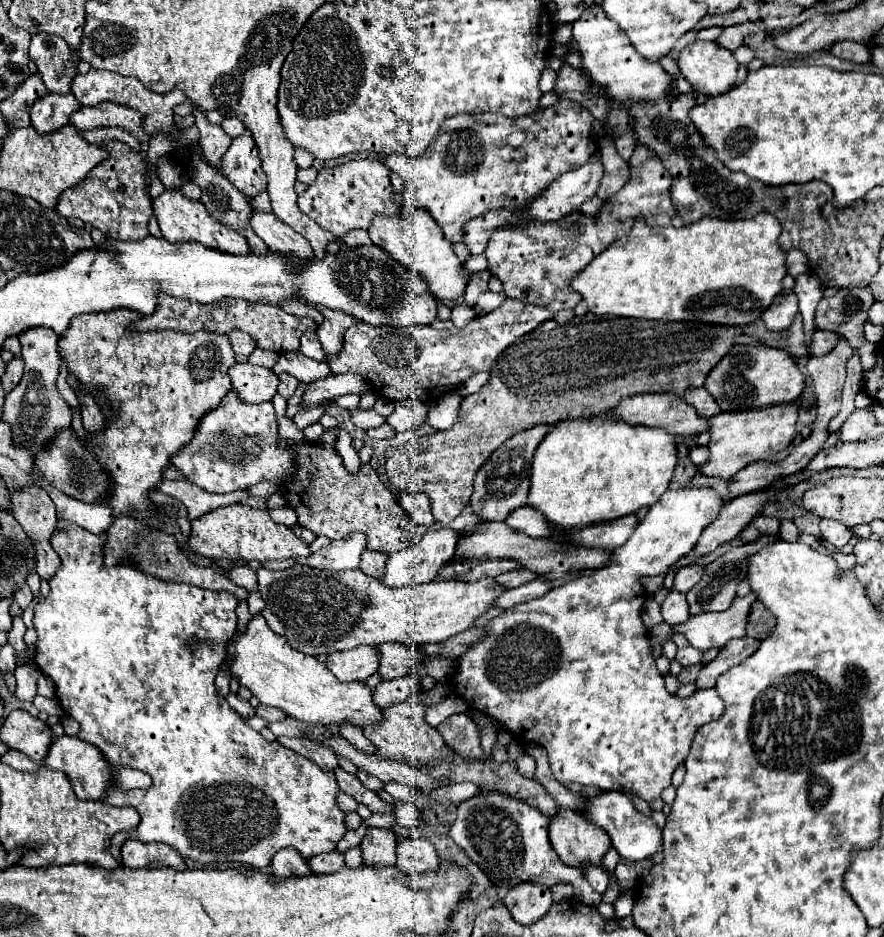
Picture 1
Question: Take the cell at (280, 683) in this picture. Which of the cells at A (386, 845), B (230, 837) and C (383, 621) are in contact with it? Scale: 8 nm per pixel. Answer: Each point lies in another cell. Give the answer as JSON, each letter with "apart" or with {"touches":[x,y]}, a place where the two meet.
{"A":"apart","B":{"touches":[225,650]},"C":{"touches":[284,638]}}

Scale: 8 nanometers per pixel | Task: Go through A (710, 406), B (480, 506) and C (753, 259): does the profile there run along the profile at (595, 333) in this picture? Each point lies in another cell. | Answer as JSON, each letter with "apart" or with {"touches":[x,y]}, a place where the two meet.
{"A":{"touches":[691,388]},"B":{"touches":[496,449]},"C":{"touches":[667,320]}}

